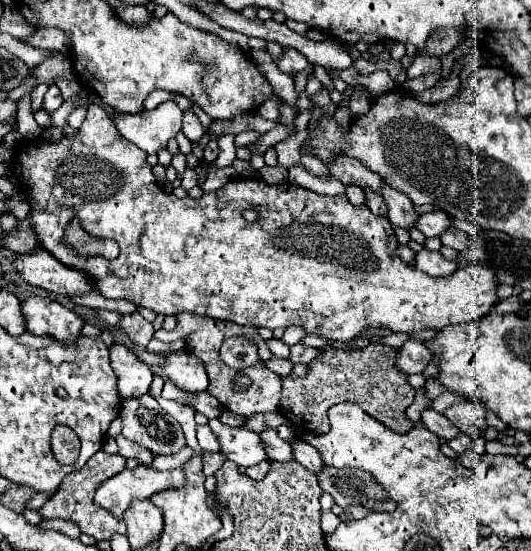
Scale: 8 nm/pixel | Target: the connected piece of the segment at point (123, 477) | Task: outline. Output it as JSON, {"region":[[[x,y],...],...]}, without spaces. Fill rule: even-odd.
{"region":[[[138,465],[136,469],[124,469],[122,473],[114,475],[110,479],[112,487],[100,485],[94,493],[94,501],[112,515],[122,517],[134,499],[148,499],[160,489],[180,485],[180,481],[184,481],[182,469],[156,471],[146,465]]]}

